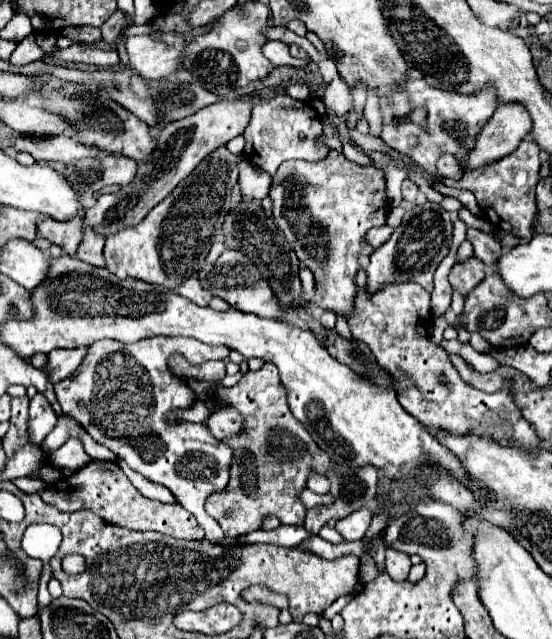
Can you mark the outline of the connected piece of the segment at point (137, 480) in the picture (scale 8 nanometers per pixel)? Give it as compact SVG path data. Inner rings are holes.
M118 461L118 463L120 463L120 467L122 467L122 471L126 473L126 477L132 481L132 485L134 485L144 497L148 497L148 499L156 499L156 501L162 501L162 503L174 503L174 501L176 501L176 499L172 497L172 493L170 493L166 487L148 481L148 479L142 477L140 473L132 471L124 461Z

